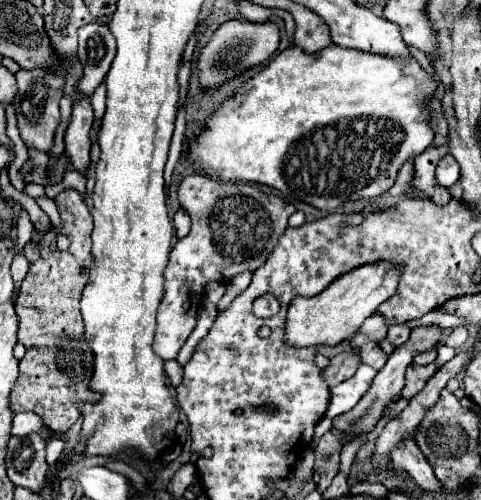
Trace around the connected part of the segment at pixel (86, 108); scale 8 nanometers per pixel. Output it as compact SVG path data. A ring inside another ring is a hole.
M83 97L73 103L71 119L65 129L65 149L69 157L73 159L73 165L77 171L85 171L89 165L89 147L91 147L91 133L93 127L93 107L91 99Z

